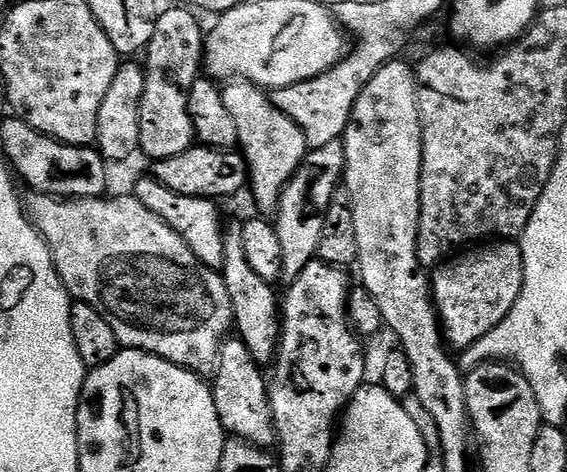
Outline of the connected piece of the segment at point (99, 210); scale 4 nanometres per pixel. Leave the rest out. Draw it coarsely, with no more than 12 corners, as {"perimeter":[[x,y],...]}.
{"perimeter":[[28,195],[120,347],[210,371],[222,273],[133,196]]}

